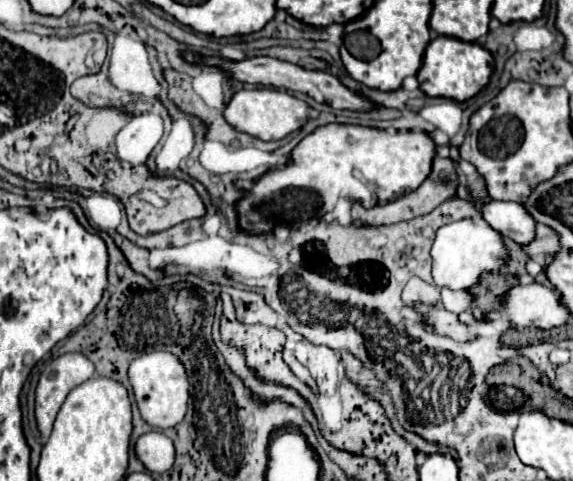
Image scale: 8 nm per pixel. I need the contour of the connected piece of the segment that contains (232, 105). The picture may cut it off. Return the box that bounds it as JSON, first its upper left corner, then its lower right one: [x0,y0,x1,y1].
[224,89,306,141]

